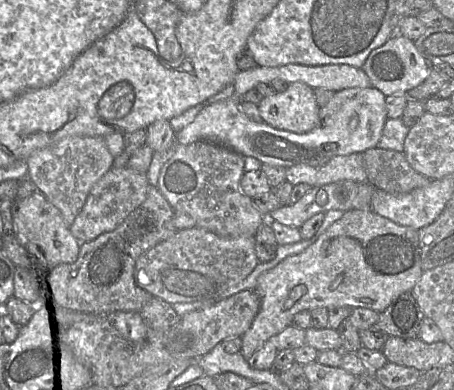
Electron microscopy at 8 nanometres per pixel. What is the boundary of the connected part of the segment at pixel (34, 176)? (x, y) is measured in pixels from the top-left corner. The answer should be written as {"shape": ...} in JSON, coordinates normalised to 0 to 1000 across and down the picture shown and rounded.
{"shape":[[[152,349],[64,397],[57,408],[59,456],[79,477],[81,490],[132,538],[145,574],[156,579],[207,472],[244,433],[251,405],[227,351]]]}

